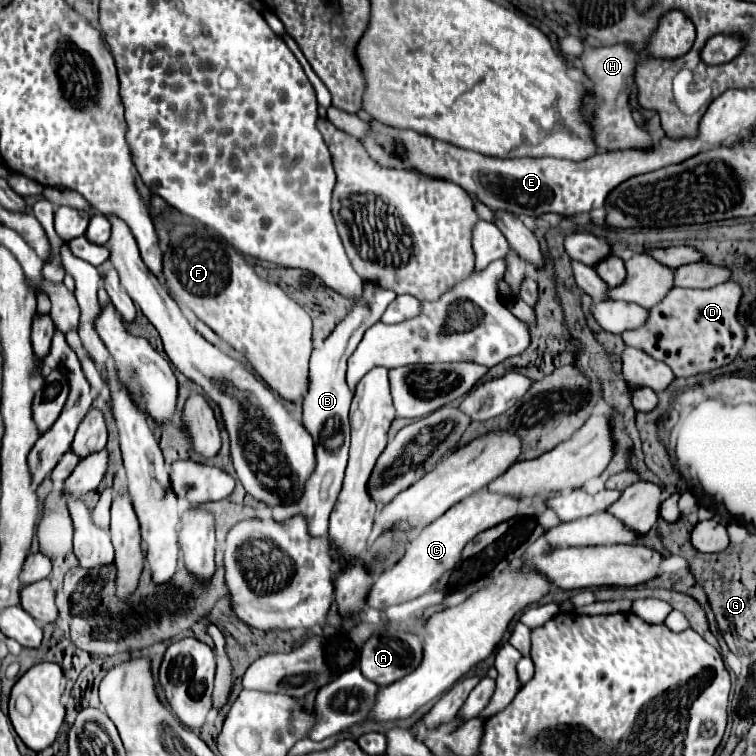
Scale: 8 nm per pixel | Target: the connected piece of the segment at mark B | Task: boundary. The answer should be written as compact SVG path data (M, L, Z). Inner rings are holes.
M363 282L363 298L353 300L347 316L335 326L331 336L323 342L321 348L315 348L309 360L309 386L303 400L303 426L311 432L315 440L315 456L317 456L317 468L315 476L307 482L307 492L303 494L303 500L299 504L291 506L279 506L273 508L273 520L289 520L293 516L303 516L307 520L307 530L311 536L325 536L327 524L329 524L329 512L341 492L343 484L343 472L347 466L347 452L349 452L349 404L351 404L351 392L345 382L347 372L347 358L357 348L359 340L363 338L363 332L379 322L385 308L395 300L395 292L381 288L373 282Z

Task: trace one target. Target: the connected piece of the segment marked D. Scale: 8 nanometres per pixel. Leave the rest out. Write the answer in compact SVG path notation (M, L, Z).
M735 282L717 284L707 290L671 288L667 296L649 308L647 322L635 330L625 330L623 342L641 348L657 360L665 362L675 376L691 376L709 372L729 364L743 346L743 328L735 320L741 288Z

